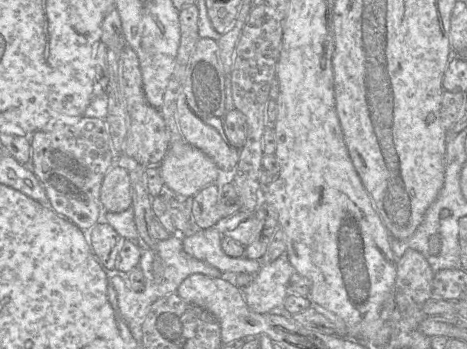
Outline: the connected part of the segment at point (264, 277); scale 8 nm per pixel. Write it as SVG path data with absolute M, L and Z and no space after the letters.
M286 253L273 262L261 265L252 282L239 288L248 307L259 314L284 308L283 302L290 294L289 280L294 272Z

